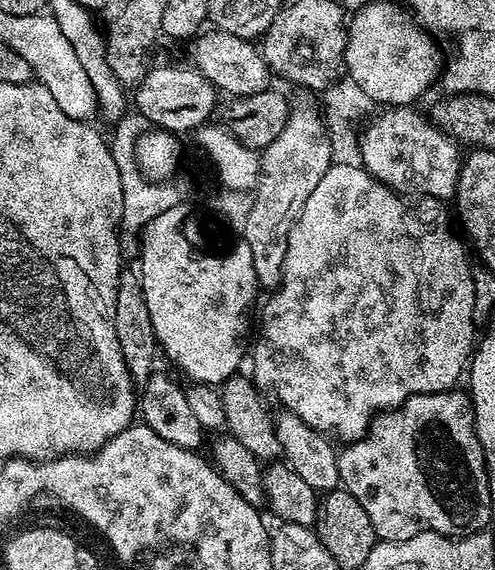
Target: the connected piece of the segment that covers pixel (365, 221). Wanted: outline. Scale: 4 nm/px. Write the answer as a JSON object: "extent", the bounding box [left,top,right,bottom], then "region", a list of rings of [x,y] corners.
{"extent":[250,162,478,442],"region":[[[333,162],[318,186],[311,191],[310,198],[306,199],[301,213],[288,232],[282,278],[279,286],[269,295],[272,297],[264,304],[264,313],[260,316],[260,337],[256,340],[256,349],[253,352],[251,349],[250,352],[253,372],[251,375],[257,389],[265,393],[273,392],[277,402],[281,404],[281,409],[293,412],[298,418],[302,418],[302,422],[306,422],[306,426],[318,432],[331,434],[337,441],[340,439],[340,442],[362,439],[371,429],[373,416],[399,408],[406,398],[414,394],[455,389],[459,380],[461,383],[474,351],[478,317],[474,302],[473,265],[468,264],[468,256],[464,253],[465,241],[458,235],[454,224],[452,229],[452,224],[448,221],[448,212],[444,208],[447,208],[445,201],[435,200],[432,196],[395,192],[394,189],[386,187],[381,180],[374,179],[359,163]]]}

